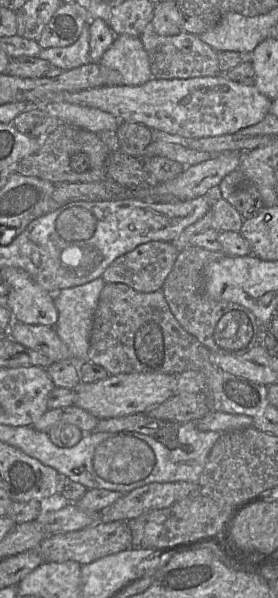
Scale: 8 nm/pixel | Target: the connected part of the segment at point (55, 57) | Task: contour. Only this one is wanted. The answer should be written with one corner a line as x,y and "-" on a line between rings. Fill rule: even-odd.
89,23
85,24
80,37
72,45
42,48
37,57
64,71
88,64
91,62

